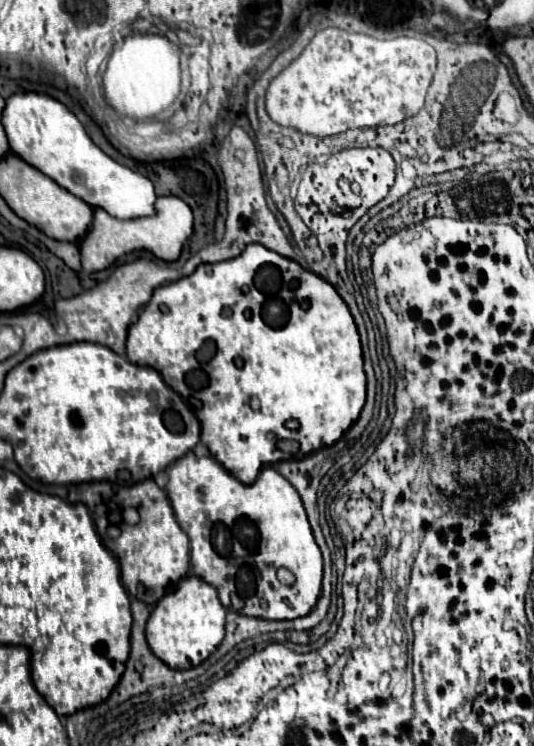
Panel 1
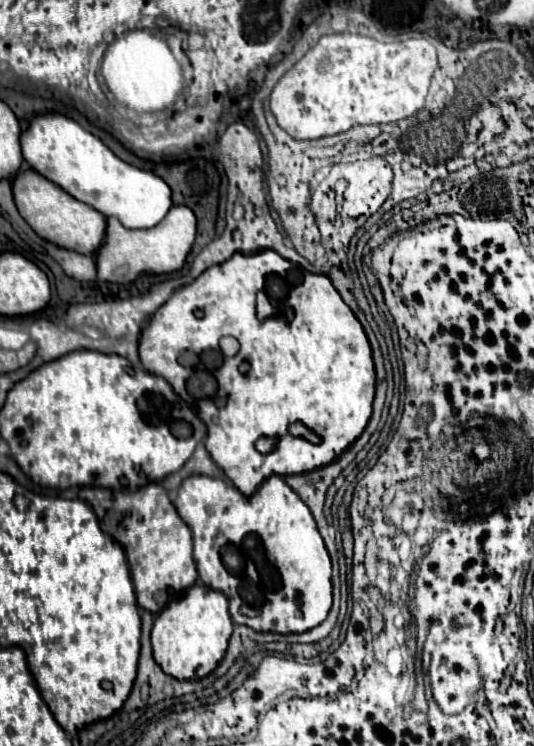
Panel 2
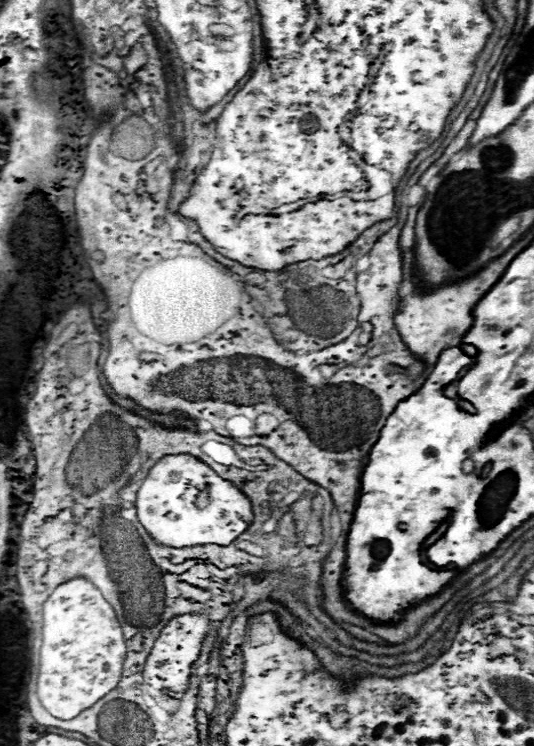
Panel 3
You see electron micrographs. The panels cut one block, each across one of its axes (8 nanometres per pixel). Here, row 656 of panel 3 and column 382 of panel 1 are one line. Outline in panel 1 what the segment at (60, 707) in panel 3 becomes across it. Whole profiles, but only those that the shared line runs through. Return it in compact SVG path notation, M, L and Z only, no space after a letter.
M324 28L316 32L304 52L270 82L266 90L266 110L274 122L314 136L334 136L350 128L376 128L384 124L398 124L414 116L424 106L424 96L432 82L434 70L436 52L424 40L408 36L378 40L340 28Z

